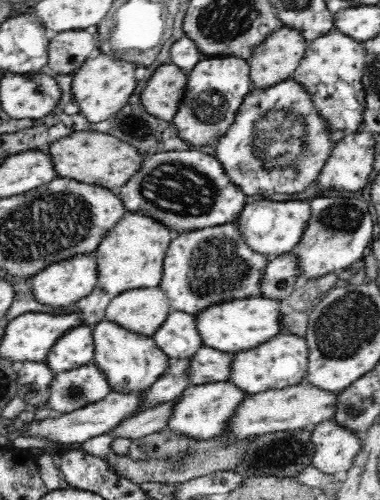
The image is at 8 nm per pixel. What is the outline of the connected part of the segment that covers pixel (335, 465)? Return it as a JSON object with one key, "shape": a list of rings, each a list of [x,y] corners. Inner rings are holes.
{"shape":[[[333,419],[313,428],[313,443],[313,466],[322,473],[341,477],[347,474],[363,448],[357,431],[341,426]]]}

